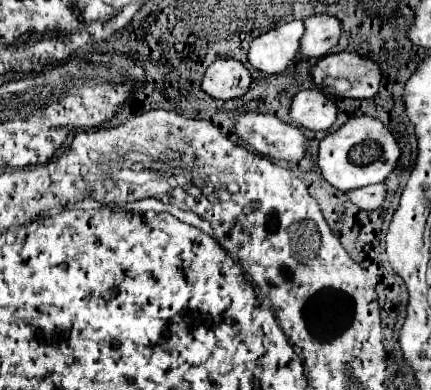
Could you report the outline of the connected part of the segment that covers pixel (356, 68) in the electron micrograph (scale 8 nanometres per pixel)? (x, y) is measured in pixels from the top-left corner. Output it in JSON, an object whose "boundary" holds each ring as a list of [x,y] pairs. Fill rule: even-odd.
{"boundary":[[[339,52],[323,56],[311,68],[311,76],[327,94],[365,100],[379,92],[383,72],[381,66],[367,56]]]}

